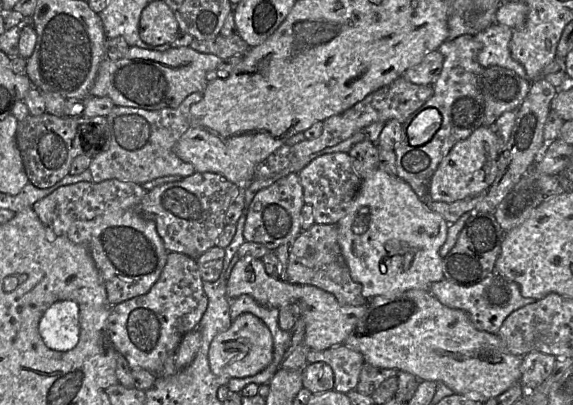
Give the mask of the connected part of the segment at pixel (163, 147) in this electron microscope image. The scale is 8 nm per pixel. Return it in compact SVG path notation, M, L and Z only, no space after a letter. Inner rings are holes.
M203 92L188 95L176 108L144 110L140 108L115 106L108 114L110 131L109 148L92 158L89 170L93 182L117 179L143 185L164 176L186 178L195 173L192 164L182 161L174 152L174 146L190 126L191 106L200 102Z

